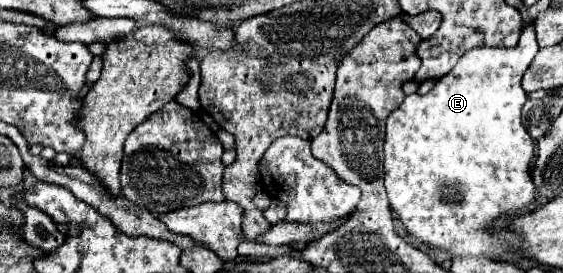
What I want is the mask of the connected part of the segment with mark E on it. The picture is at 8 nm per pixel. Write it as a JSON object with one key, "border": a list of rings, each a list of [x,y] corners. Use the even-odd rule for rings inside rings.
{"border":[[[531,22],[515,48],[481,46],[465,52],[455,68],[437,80],[429,94],[409,94],[403,104],[389,114],[383,148],[385,188],[399,222],[419,242],[447,250],[453,256],[513,256],[515,248],[497,238],[495,222],[503,214],[529,210],[537,192],[529,170],[535,160],[535,142],[521,122],[521,108],[527,102],[521,78],[537,50],[539,46]]]}

